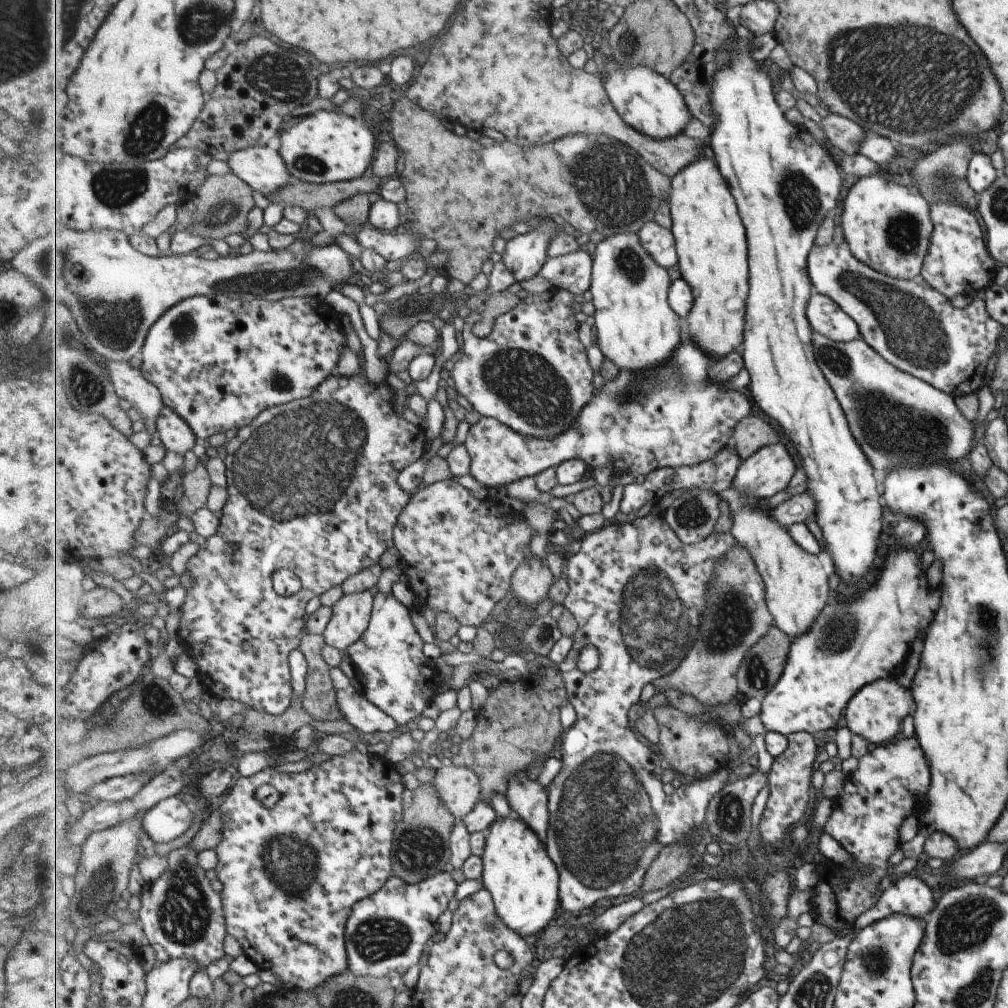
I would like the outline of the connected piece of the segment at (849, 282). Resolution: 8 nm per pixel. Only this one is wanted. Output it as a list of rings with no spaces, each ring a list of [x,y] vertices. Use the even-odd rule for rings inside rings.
[[[845,244],[814,246],[808,264],[813,290],[833,300],[855,322],[863,341],[888,364],[953,398],[982,388],[985,364],[993,354],[1002,331],[1002,326],[985,313],[983,300],[973,298],[965,309],[957,309],[937,290],[925,289],[908,279],[893,279],[872,270],[853,256]]]

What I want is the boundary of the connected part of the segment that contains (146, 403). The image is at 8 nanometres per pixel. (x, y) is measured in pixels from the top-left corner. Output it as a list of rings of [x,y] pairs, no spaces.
[[[101,359],[107,366],[117,395],[125,405],[136,409],[145,429],[141,433],[134,434],[130,440],[139,450],[145,450],[151,446],[153,438],[158,433],[158,419],[162,416],[164,399],[159,388],[152,384],[143,374],[142,370],[133,368],[131,364],[107,361]]]

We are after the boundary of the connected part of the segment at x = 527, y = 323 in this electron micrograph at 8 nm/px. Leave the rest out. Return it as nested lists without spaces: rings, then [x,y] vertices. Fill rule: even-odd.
[[[552,288],[541,294],[527,296],[521,300],[517,306],[494,320],[492,331],[486,338],[475,336],[473,326],[475,326],[482,317],[481,314],[477,314],[477,311],[470,312],[464,319],[464,327],[461,332],[461,336],[463,337],[463,351],[461,355],[454,358],[455,364],[450,372],[453,381],[455,381],[456,392],[461,397],[464,397],[482,417],[495,418],[506,426],[509,426],[512,430],[523,434],[525,437],[555,437],[562,434],[565,430],[568,430],[572,425],[575,425],[581,410],[595,397],[597,391],[595,390],[595,384],[593,384],[593,378],[595,378],[593,374],[595,374],[595,372],[593,372],[593,368],[591,368],[591,362],[589,362],[586,347],[584,343],[579,340],[579,322],[577,322],[577,316],[575,316],[575,312],[573,312],[573,302],[575,302],[575,296],[569,290],[564,289]]]

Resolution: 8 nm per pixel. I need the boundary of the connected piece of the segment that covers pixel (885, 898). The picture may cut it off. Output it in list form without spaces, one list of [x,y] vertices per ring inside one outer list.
[[[898,875],[895,879],[895,882],[892,882],[887,890],[881,891],[873,907],[870,907],[857,916],[851,927],[852,930],[861,930],[861,928],[865,928],[873,922],[881,920],[881,918],[890,913],[900,913],[901,915],[922,918],[923,915],[929,913],[934,908],[931,890],[915,875]]]

